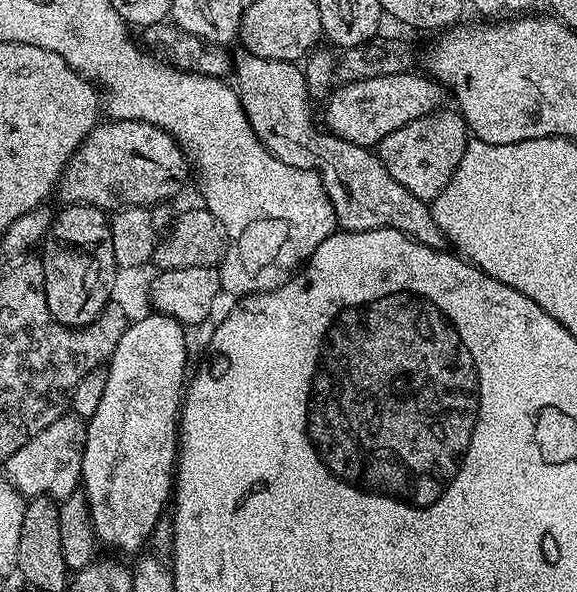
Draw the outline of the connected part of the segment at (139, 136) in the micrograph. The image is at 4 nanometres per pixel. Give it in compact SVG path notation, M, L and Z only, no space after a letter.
M102 120L88 132L88 136L78 145L76 152L68 160L62 177L56 187L59 203L85 204L98 210L113 212L124 206L155 206L158 202L170 202L182 190L188 178L186 154L178 141L168 131L156 128L140 120Z

